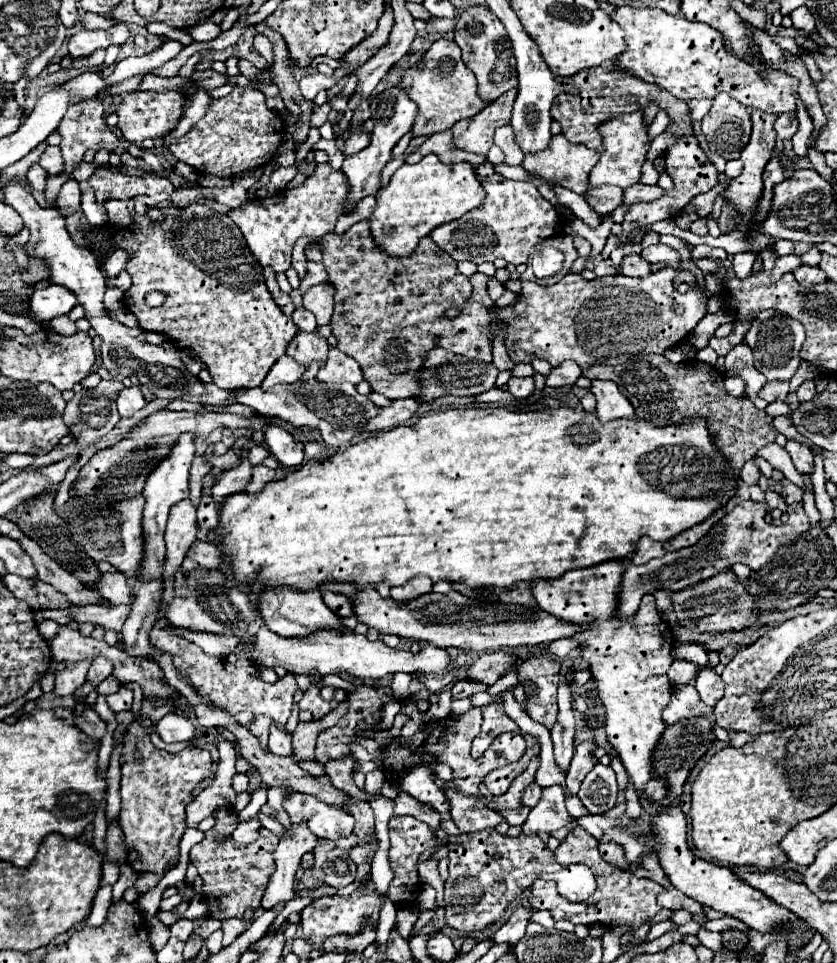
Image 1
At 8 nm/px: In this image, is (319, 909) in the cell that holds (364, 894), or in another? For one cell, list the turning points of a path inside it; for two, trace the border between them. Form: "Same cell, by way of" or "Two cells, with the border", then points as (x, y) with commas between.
Same cell, by way of (318, 915)

